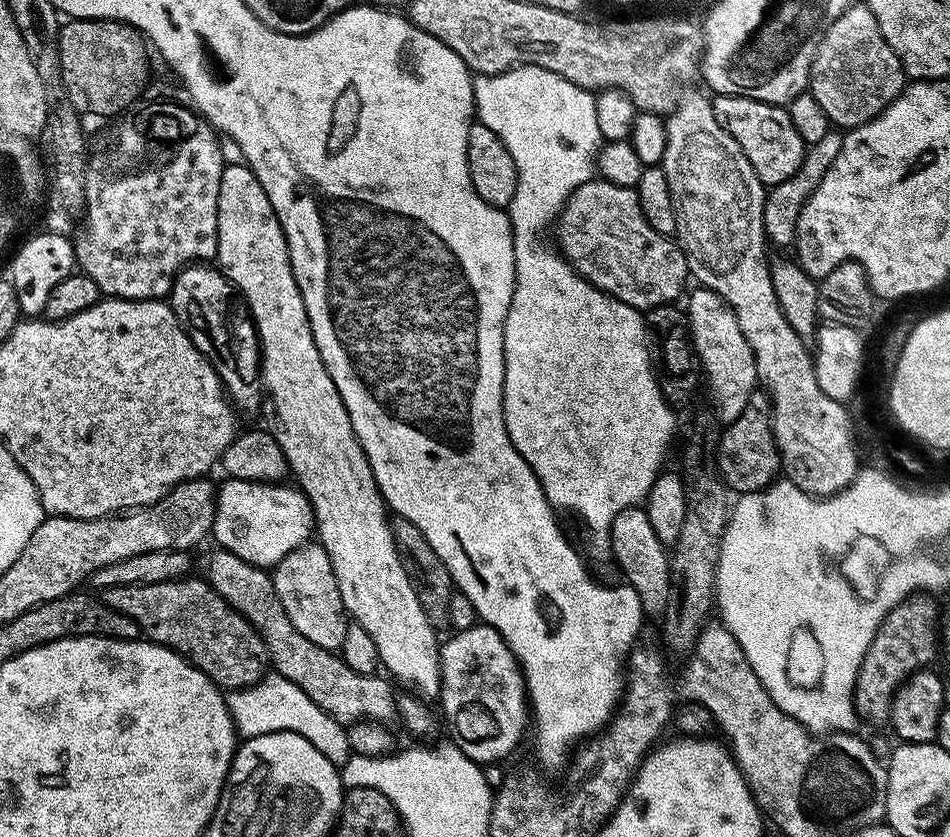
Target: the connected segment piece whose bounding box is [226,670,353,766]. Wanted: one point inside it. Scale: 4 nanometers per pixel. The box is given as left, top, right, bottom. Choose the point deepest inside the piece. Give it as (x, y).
(274, 704)

